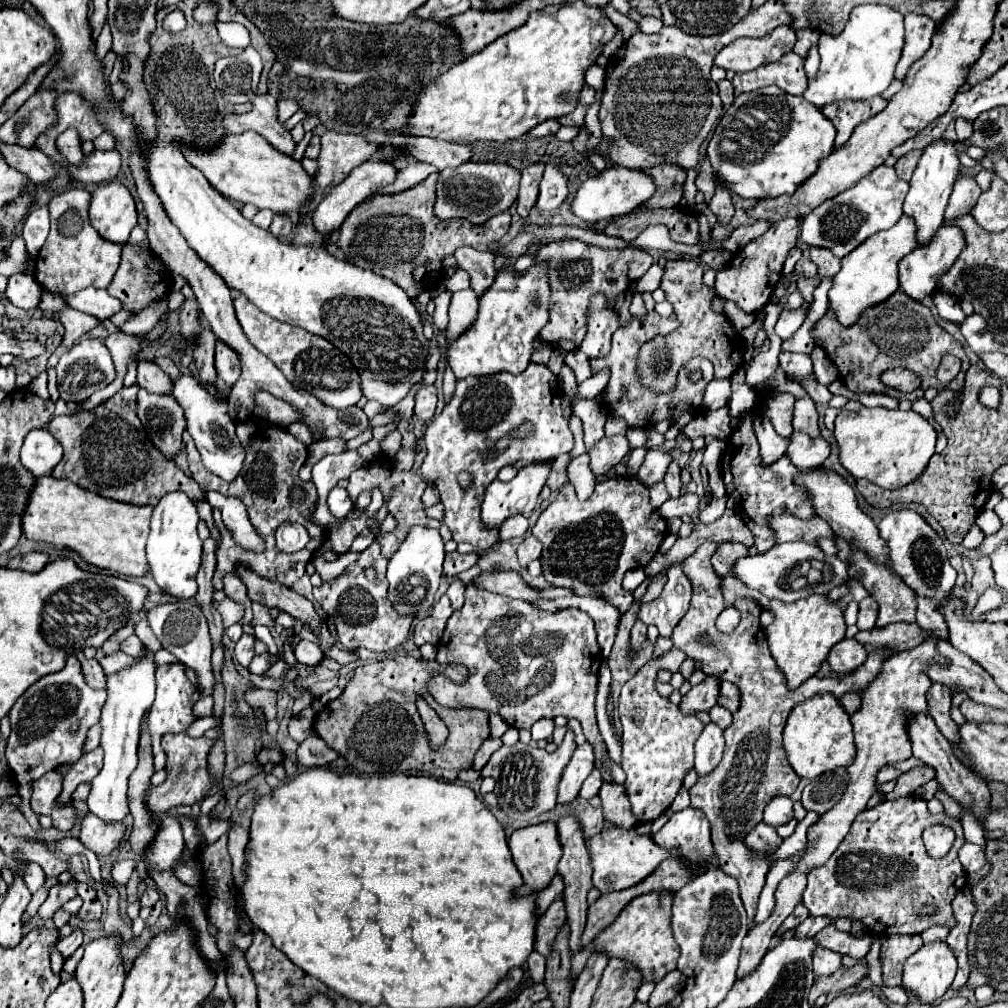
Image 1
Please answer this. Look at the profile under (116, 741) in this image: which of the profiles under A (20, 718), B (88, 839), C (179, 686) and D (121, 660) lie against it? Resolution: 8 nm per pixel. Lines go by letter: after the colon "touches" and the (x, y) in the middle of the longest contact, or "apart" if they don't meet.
A: touches (102, 706)
B: touches (103, 820)
C: touches (155, 694)
D: touches (121, 668)

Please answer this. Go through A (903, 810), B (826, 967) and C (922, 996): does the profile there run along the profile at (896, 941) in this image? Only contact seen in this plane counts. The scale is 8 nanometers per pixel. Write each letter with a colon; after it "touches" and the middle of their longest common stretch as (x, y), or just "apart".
A: touches (900, 934)
B: apart
C: touches (906, 960)

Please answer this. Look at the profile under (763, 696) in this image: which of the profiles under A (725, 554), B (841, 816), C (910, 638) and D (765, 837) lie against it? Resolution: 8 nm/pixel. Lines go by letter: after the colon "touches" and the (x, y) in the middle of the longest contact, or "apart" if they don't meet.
A: touches (712, 565)
B: touches (879, 673)
C: touches (885, 646)
D: touches (747, 834)

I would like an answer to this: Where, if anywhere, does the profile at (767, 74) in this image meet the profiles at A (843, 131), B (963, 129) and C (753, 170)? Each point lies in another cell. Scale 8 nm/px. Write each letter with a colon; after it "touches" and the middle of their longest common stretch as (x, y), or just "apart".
A: apart
B: apart
C: touches (768, 85)

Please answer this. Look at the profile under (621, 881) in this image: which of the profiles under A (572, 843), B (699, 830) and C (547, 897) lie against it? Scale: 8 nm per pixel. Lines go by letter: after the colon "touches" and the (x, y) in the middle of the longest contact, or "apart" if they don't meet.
A: touches (590, 863)
B: touches (662, 846)
C: apart

